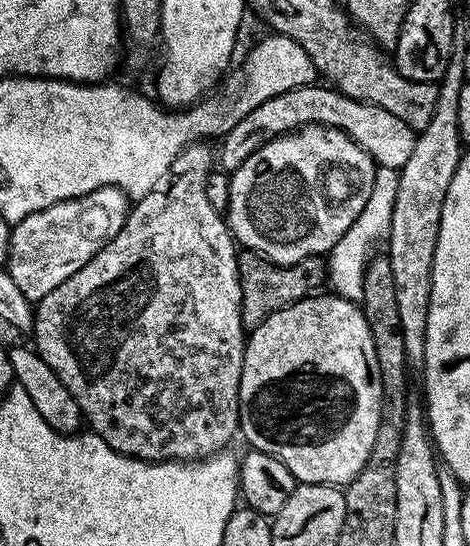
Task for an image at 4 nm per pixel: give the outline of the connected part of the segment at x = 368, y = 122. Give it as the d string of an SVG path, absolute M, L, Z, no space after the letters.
M317 83L306 85L300 89L290 90L288 94L280 94L276 98L268 98L264 106L256 106L248 118L244 118L221 141L220 164L223 169L239 168L259 146L267 144L278 136L300 129L307 124L320 124L338 128L348 135L367 152L376 165L383 168L402 169L412 155L416 133L400 118L388 114L375 104L361 104L358 100L348 98L333 86L318 88Z

